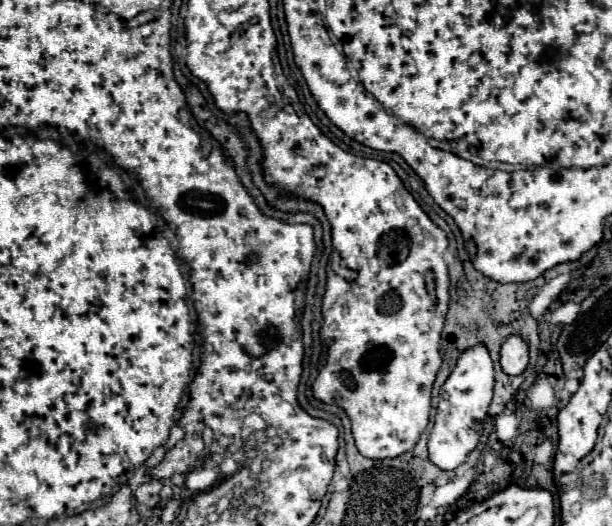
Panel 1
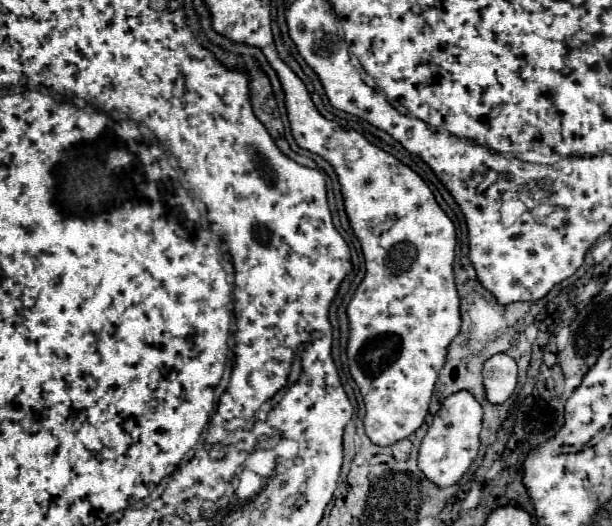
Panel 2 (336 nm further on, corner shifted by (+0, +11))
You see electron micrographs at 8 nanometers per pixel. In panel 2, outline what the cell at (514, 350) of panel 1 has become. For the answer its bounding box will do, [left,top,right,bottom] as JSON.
[483,353,517,403]

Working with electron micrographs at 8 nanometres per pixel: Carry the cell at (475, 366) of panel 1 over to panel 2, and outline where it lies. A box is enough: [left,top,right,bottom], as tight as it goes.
[419,389,481,487]

